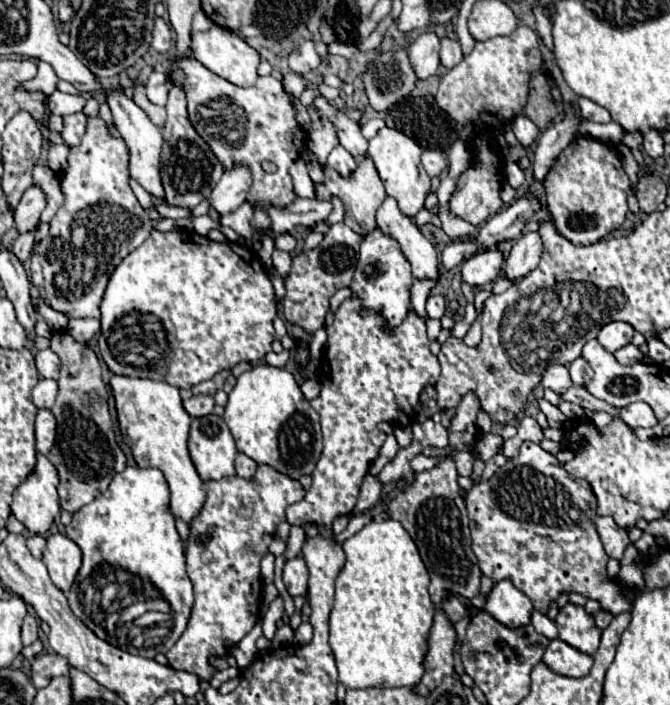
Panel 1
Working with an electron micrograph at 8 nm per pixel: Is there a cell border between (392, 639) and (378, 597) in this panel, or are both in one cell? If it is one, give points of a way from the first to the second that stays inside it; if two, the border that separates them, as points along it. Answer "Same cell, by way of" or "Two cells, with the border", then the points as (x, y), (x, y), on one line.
Same cell, by way of (384, 613)

